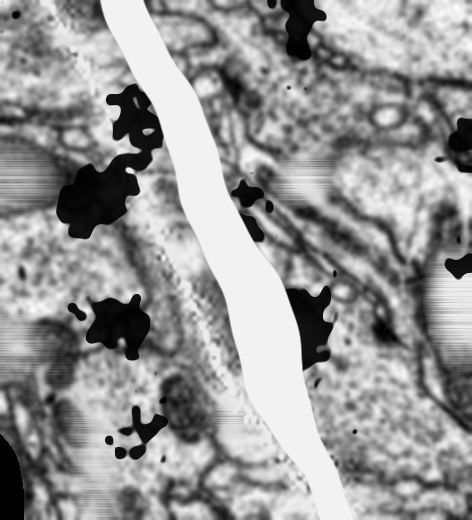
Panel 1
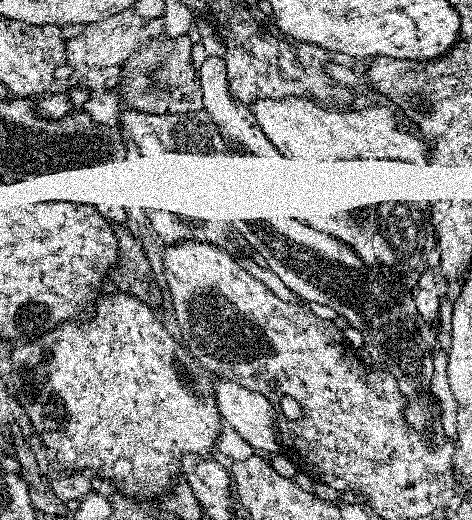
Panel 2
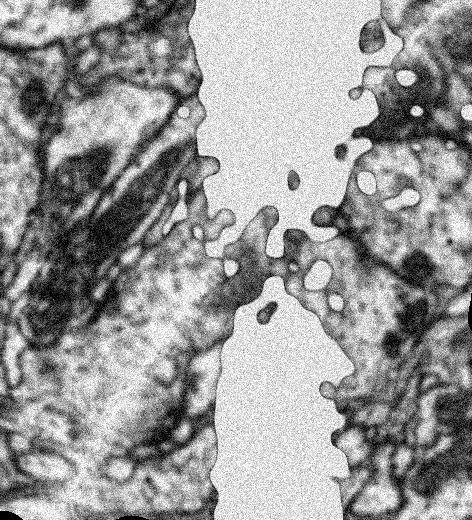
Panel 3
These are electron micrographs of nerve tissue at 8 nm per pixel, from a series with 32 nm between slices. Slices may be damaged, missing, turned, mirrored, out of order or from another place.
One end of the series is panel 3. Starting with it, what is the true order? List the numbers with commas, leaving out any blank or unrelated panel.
3, 2, 1

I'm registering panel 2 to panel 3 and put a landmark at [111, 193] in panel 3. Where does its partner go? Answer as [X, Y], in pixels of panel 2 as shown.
[340, 249]

